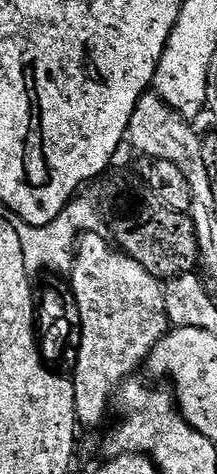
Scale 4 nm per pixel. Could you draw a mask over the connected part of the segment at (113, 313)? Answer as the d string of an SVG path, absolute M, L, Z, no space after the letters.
M89 230L81 235L74 249L74 259L72 261L72 273L74 274L72 293L74 294L74 298L78 298L78 306L76 309L80 315L80 323L78 325L78 344L80 340L80 349L76 352L76 373L71 373L70 379L74 386L74 394L76 395L76 418L81 425L100 424L103 422L104 415L108 412L108 403L111 402L112 395L119 390L120 383L122 383L127 376L134 375L139 368L142 368L142 365L148 359L148 355L152 352L152 347L170 330L168 315L166 314L166 302L164 301L164 288L162 287L161 281L154 279L145 268L138 266L138 262L134 262L129 256L124 255L123 252L115 250L111 243L108 245L107 242L97 234L97 231Z

